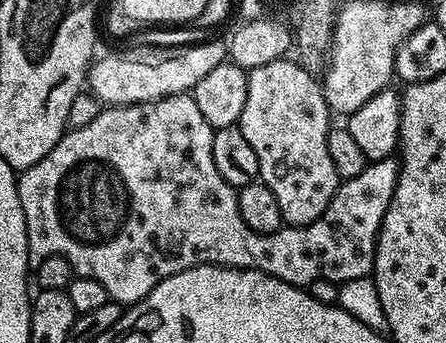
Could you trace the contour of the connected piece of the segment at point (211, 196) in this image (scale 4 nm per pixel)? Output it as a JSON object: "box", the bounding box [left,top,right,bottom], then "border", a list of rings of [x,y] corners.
{"box":[18,94,400,306],"border":[[[190,94],[164,96],[161,100],[145,100],[142,104],[108,106],[101,110],[98,118],[94,118],[94,122],[86,122],[86,126],[65,131],[64,137],[56,143],[54,150],[50,150],[50,154],[46,154],[46,158],[42,158],[40,164],[23,169],[18,176],[22,214],[26,218],[29,265],[34,266],[47,256],[58,255],[66,258],[66,262],[70,262],[76,276],[94,278],[98,282],[102,282],[102,286],[106,286],[109,301],[121,306],[131,306],[138,303],[142,298],[146,298],[146,294],[150,294],[150,290],[154,290],[154,286],[158,286],[166,278],[184,272],[187,268],[196,268],[200,264],[214,264],[217,268],[243,268],[264,272],[267,276],[273,276],[282,282],[297,286],[307,286],[316,280],[343,282],[363,276],[371,277],[374,254],[376,253],[376,239],[380,233],[382,218],[390,206],[390,198],[394,194],[394,186],[400,173],[399,163],[395,159],[389,158],[365,163],[362,174],[358,174],[358,178],[350,178],[341,183],[340,187],[336,189],[330,206],[326,206],[324,213],[314,222],[299,226],[285,226],[270,234],[258,234],[254,230],[250,230],[250,226],[246,226],[246,222],[242,222],[242,214],[238,210],[238,198],[236,197],[237,189],[231,188],[226,182],[226,178],[222,178],[222,174],[218,174],[218,166],[214,166],[213,131],[210,122],[206,122],[206,118],[202,118],[202,110],[198,110],[198,102],[194,102],[194,98]]]}

